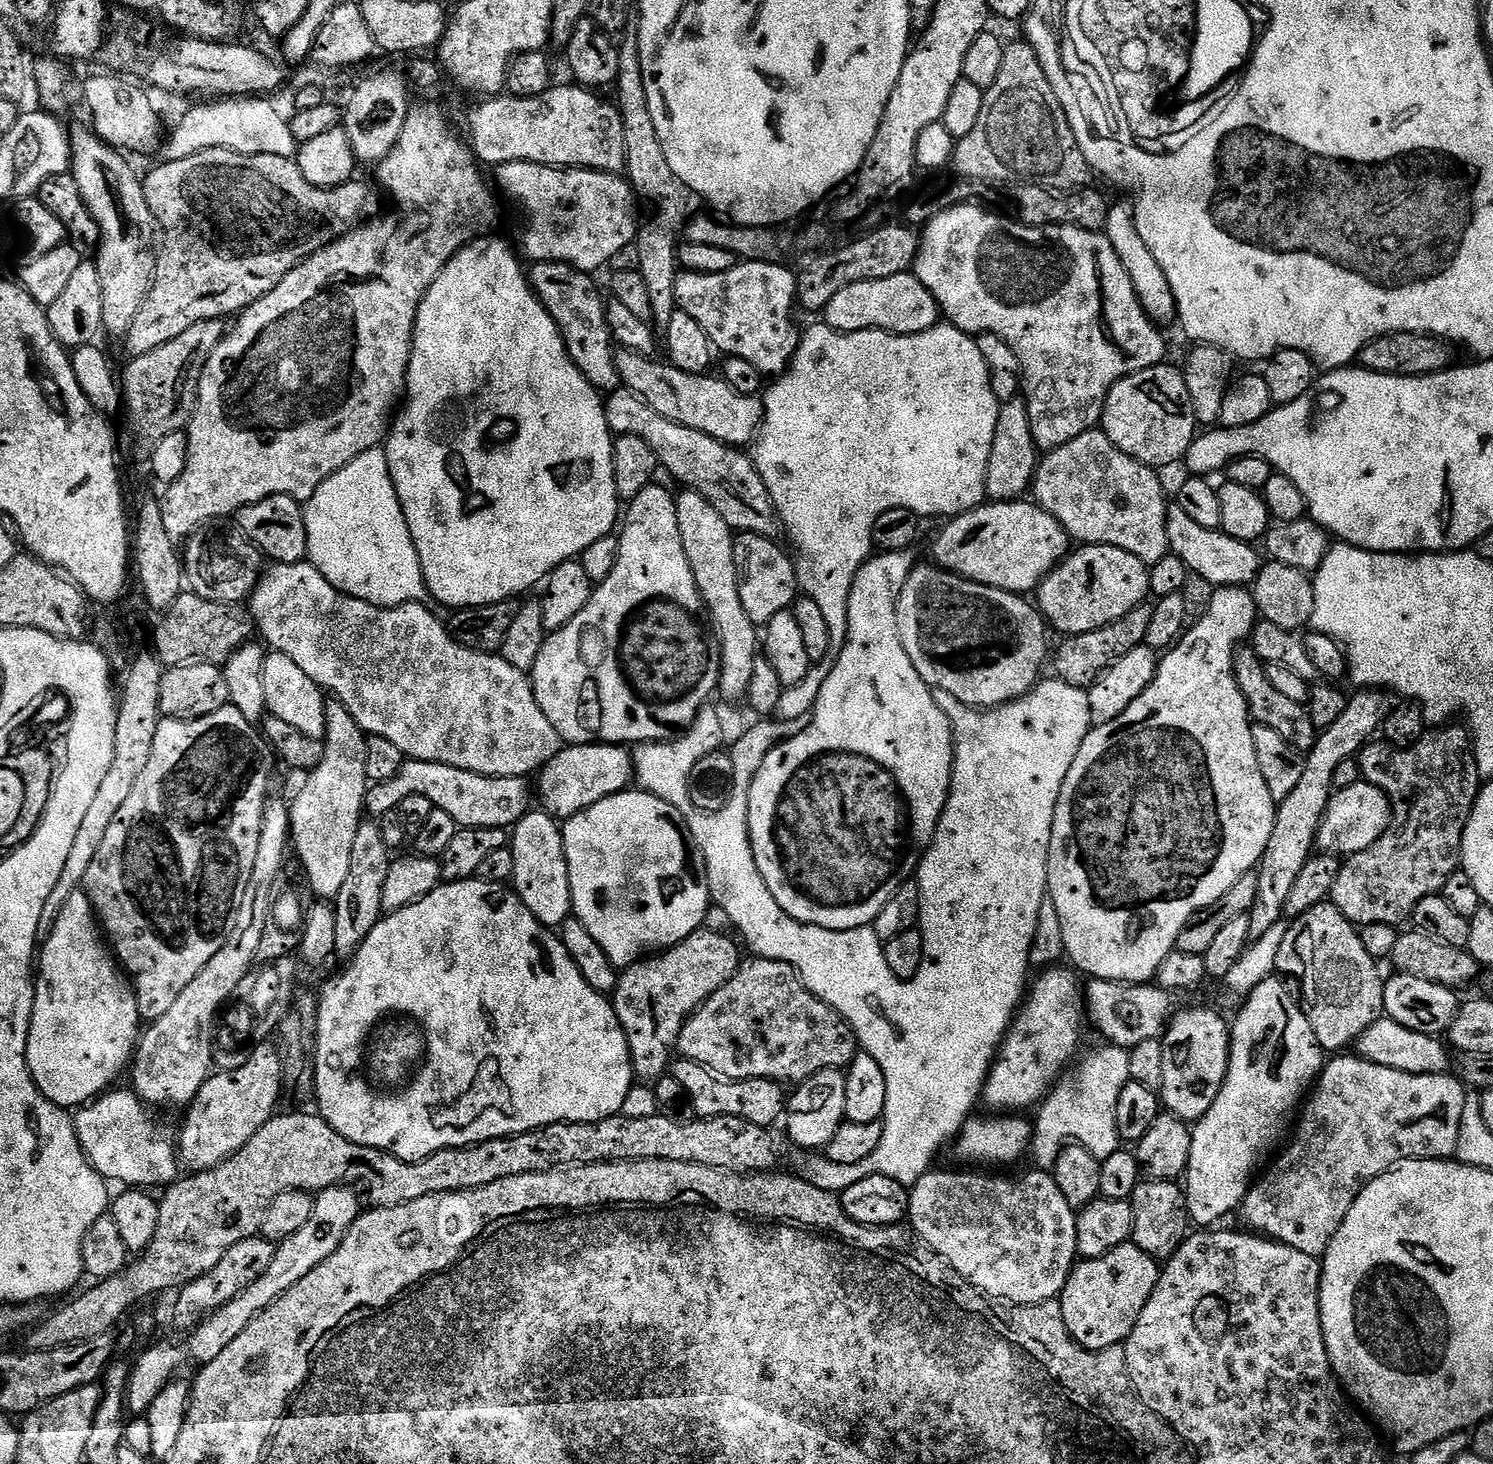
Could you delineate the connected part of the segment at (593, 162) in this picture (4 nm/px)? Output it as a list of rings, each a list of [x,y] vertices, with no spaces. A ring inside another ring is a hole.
[[[567,82],[559,88],[553,86],[541,96],[518,98],[501,94],[485,99],[481,108],[476,108],[468,116],[468,136],[470,147],[479,163],[499,166],[515,160],[525,160],[535,164],[549,164],[552,168],[592,168],[596,172],[624,172],[624,131],[620,109],[611,99],[603,100],[603,95],[584,86]]]

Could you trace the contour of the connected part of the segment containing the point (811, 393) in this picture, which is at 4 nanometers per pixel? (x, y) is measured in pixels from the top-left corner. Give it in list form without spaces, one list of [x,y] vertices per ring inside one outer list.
[[[817,322],[813,328],[803,329],[800,345],[787,372],[773,384],[776,385],[762,396],[762,423],[754,441],[756,469],[762,482],[766,482],[766,490],[770,494],[772,505],[776,508],[779,523],[788,531],[789,542],[796,547],[795,555],[798,557],[796,578],[799,587],[803,595],[818,602],[822,618],[826,618],[826,626],[830,626],[830,642],[833,649],[838,650],[844,644],[848,631],[850,586],[854,586],[858,570],[874,552],[872,546],[874,522],[878,522],[878,518],[882,518],[882,514],[886,514],[886,510],[891,508],[910,510],[921,518],[927,516],[951,518],[961,516],[962,513],[974,510],[985,503],[986,462],[990,462],[990,446],[994,442],[994,430],[998,426],[1001,401],[994,398],[986,358],[982,358],[982,350],[978,350],[975,339],[947,322],[937,322],[930,330],[909,336],[896,336],[892,332],[879,332],[873,328],[865,332],[835,332],[827,324]]]

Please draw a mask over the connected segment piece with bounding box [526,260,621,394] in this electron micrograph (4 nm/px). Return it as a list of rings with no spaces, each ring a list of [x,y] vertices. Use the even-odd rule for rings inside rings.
[[[541,260],[533,263],[531,267],[526,272],[528,285],[532,287],[532,292],[536,295],[536,299],[543,304],[545,310],[550,314],[550,318],[558,326],[560,336],[564,339],[564,345],[568,347],[568,353],[574,362],[574,366],[578,366],[578,370],[582,370],[584,377],[601,393],[607,394],[616,391],[617,388],[621,387],[621,382],[618,366],[616,365],[614,341],[612,331],[608,325],[606,300],[605,297],[600,297],[600,292],[596,289],[595,282],[592,281],[595,279],[589,273],[562,262]]]

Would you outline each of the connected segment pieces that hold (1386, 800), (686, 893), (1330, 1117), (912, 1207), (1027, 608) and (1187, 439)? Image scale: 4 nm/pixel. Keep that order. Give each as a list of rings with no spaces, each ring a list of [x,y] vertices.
[[[1361,782],[1346,786],[1341,792],[1333,791],[1326,814],[1320,819],[1320,829],[1316,835],[1316,848],[1321,853],[1347,858],[1374,846],[1378,838],[1388,829],[1392,820],[1392,801],[1389,793],[1378,790],[1378,786]]]
[[[625,790],[610,798],[602,798],[602,802],[582,810],[577,816],[568,819],[562,828],[566,866],[570,870],[570,894],[572,895],[572,910],[575,919],[580,920],[582,926],[586,926],[586,930],[590,930],[590,938],[594,938],[594,942],[598,942],[598,946],[602,948],[606,958],[617,970],[629,968],[630,965],[637,964],[639,960],[663,952],[665,948],[674,948],[678,942],[682,942],[690,934],[701,931],[710,907],[708,881],[704,878],[703,867],[694,859],[694,845],[688,835],[688,827],[682,814],[678,814],[678,810],[674,810],[674,806],[670,806],[670,802],[662,802],[662,798],[658,798],[654,794],[643,790],[632,791]]]
[[[1340,1054],[1329,1059],[1324,1065],[1324,1071],[1320,1073],[1310,1095],[1307,1097],[1306,1103],[1303,1105],[1302,1115],[1299,1117],[1299,1120],[1301,1119],[1300,1125],[1298,1125],[1298,1120],[1295,1125],[1295,1128],[1297,1127],[1296,1137],[1293,1138],[1292,1145],[1288,1149],[1285,1147],[1271,1161],[1270,1167],[1267,1169],[1269,1172],[1266,1173],[1267,1171],[1265,1171],[1248,1189],[1246,1198],[1238,1209],[1238,1216],[1244,1219],[1243,1227],[1253,1233],[1263,1234],[1267,1239],[1275,1240],[1277,1244],[1285,1244],[1294,1250],[1302,1250],[1302,1254],[1310,1254],[1317,1258],[1323,1257],[1325,1250],[1328,1249],[1334,1238],[1334,1234],[1338,1234],[1346,1214],[1350,1214],[1350,1206],[1358,1198],[1358,1194],[1364,1189],[1365,1184],[1369,1184],[1371,1180],[1378,1178],[1384,1172],[1389,1172],[1402,1160],[1450,1160],[1455,1157],[1465,1095],[1465,1085],[1461,1084],[1459,1079],[1452,1074],[1442,1076],[1406,1074],[1402,1070],[1390,1070],[1386,1066],[1378,1066],[1369,1060],[1361,1060],[1355,1054]]]
[[[933,1170],[926,1173],[916,1184],[911,1185],[908,1198],[908,1215],[906,1217],[911,1231],[927,1247],[937,1252],[958,1275],[966,1278],[966,1282],[970,1282],[979,1292],[984,1293],[993,1301],[1005,1300],[1005,1305],[1008,1306],[1027,1306],[1029,1304],[1045,1304],[1047,1300],[1056,1300],[1066,1286],[1072,1269],[1078,1263],[1076,1250],[1076,1218],[1078,1212],[1077,1209],[1070,1206],[1070,1202],[1066,1202],[1062,1190],[1058,1190],[1058,1182],[1044,1170],[1031,1170],[1032,1172],[1026,1173],[1021,1180],[1007,1180],[1004,1176],[975,1176],[972,1173],[975,1171],[964,1171],[968,1172],[939,1172],[939,1170]]]
[[[917,563],[912,573],[906,578],[906,586],[902,586],[902,594],[898,598],[898,606],[896,607],[896,625],[898,626],[898,638],[902,642],[902,650],[906,650],[906,654],[910,654],[910,662],[914,662],[914,670],[918,670],[918,674],[928,683],[929,688],[938,690],[946,690],[946,694],[950,694],[956,699],[956,702],[966,702],[966,706],[971,708],[979,708],[987,710],[989,708],[1001,708],[1003,704],[1008,704],[1012,700],[1022,698],[1027,692],[1035,688],[1041,679],[1040,671],[1044,668],[1044,659],[1049,659],[1050,648],[1048,652],[1048,636],[1050,632],[1049,625],[1043,616],[1040,615],[1040,609],[1035,603],[1027,604],[1023,595],[1007,592],[1001,588],[994,586],[986,586],[979,584],[973,580],[967,580],[961,576],[956,576],[953,572],[945,572],[939,566],[933,566],[931,563]]]
[[[1165,362],[1119,380],[1104,400],[1102,431],[1118,450],[1149,468],[1164,470],[1167,464],[1179,465],[1198,435],[1183,371]]]

